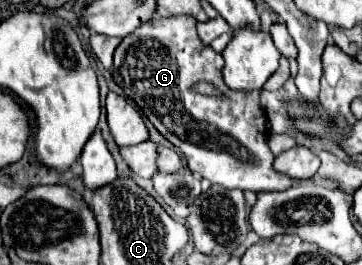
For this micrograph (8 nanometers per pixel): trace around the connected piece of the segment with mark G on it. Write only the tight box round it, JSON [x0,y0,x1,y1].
[113,16,337,192]

